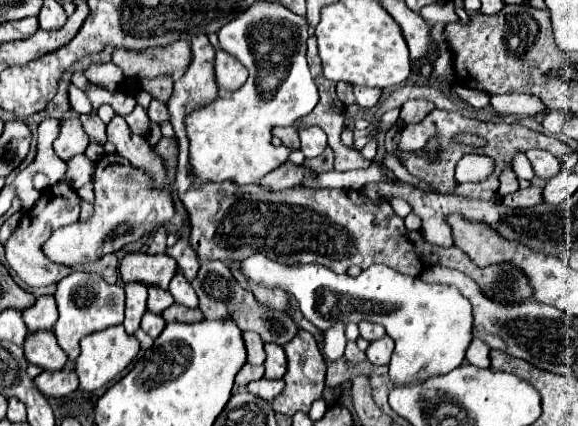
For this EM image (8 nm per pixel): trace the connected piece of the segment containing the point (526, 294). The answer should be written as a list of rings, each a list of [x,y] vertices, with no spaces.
[[[205,33],[195,35],[191,39],[191,53],[193,53],[193,59],[191,59],[187,71],[183,73],[183,77],[175,81],[175,91],[173,91],[167,107],[169,107],[169,113],[171,113],[171,125],[175,129],[177,143],[179,143],[179,167],[177,167],[177,175],[175,175],[175,189],[177,189],[177,195],[181,199],[181,203],[191,213],[189,243],[197,251],[199,259],[205,257],[205,259],[219,259],[223,263],[231,263],[231,261],[243,261],[245,257],[249,257],[253,253],[263,253],[265,257],[275,259],[283,265],[319,263],[319,265],[329,267],[335,273],[345,273],[351,265],[367,269],[373,263],[381,263],[381,265],[387,265],[387,267],[391,267],[399,273],[411,275],[411,277],[419,275],[423,271],[423,267],[445,265],[445,267],[451,267],[451,269],[457,269],[457,271],[469,275],[481,287],[481,291],[495,301],[517,303],[517,301],[531,299],[529,281],[525,279],[525,275],[521,275],[521,271],[513,271],[513,267],[505,267],[505,265],[481,269],[475,263],[469,263],[469,257],[463,251],[441,249],[441,247],[433,247],[433,245],[425,243],[420,230],[408,231],[404,227],[403,219],[394,213],[388,202],[379,204],[375,201],[369,201],[369,197],[361,189],[303,189],[303,187],[293,187],[293,189],[285,189],[285,191],[269,191],[269,189],[263,189],[263,187],[257,187],[257,185],[237,187],[235,183],[205,183],[205,187],[193,187],[189,183],[189,163],[187,163],[189,161],[189,141],[187,141],[187,135],[185,135],[183,119],[185,119],[185,115],[189,115],[189,111],[193,111],[197,107],[203,107],[205,103],[217,99],[219,89],[217,89],[217,83],[213,79],[215,49],[209,43]]]

